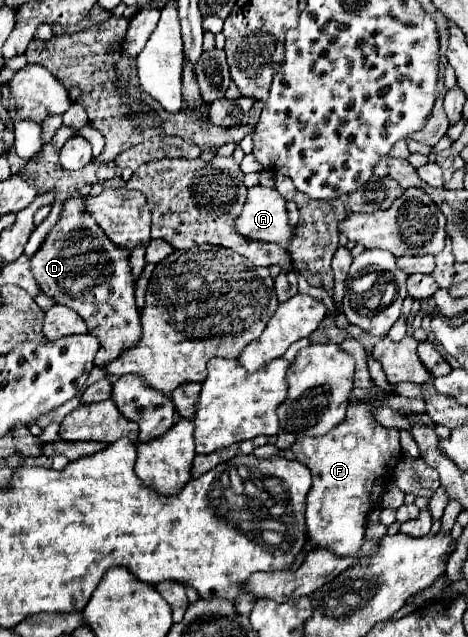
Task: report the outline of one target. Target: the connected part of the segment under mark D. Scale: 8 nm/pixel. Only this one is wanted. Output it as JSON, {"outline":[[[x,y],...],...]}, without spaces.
{"outline":[[[68,196],[66,198],[58,222],[54,224],[54,228],[42,242],[40,250],[32,256],[30,270],[32,270],[34,280],[38,282],[40,290],[46,296],[76,310],[84,318],[88,332],[100,340],[100,350],[94,356],[94,364],[102,366],[102,364],[114,360],[122,350],[130,348],[138,340],[140,312],[134,302],[134,274],[130,270],[130,260],[128,260],[130,252],[128,252],[128,248],[116,248],[116,244],[112,244],[112,240],[108,240],[108,236],[104,236],[104,232],[100,232],[100,226],[96,224],[96,220],[92,220],[92,216],[88,216],[88,212],[84,212],[84,200],[86,200],[86,196]]]}

